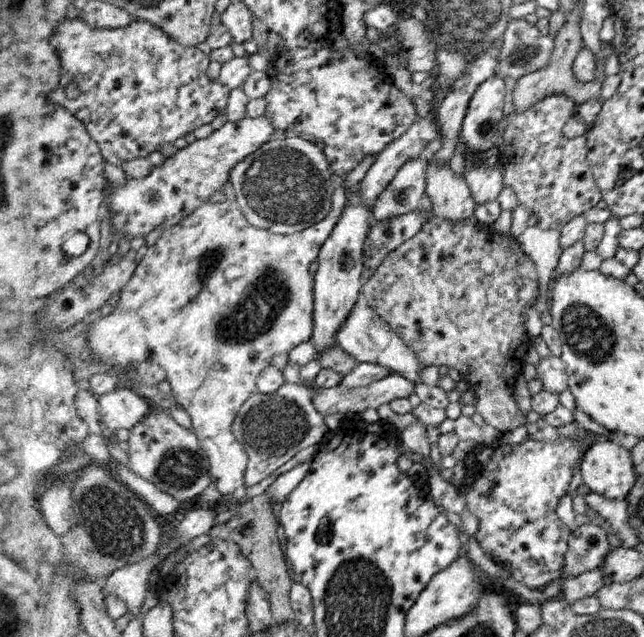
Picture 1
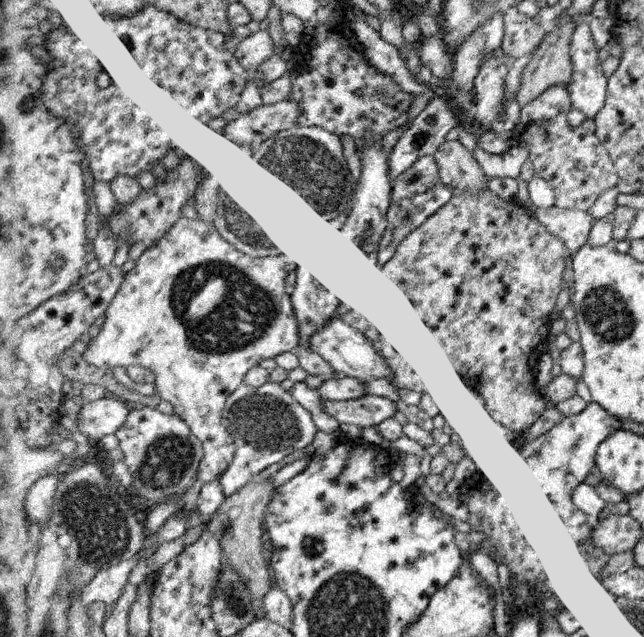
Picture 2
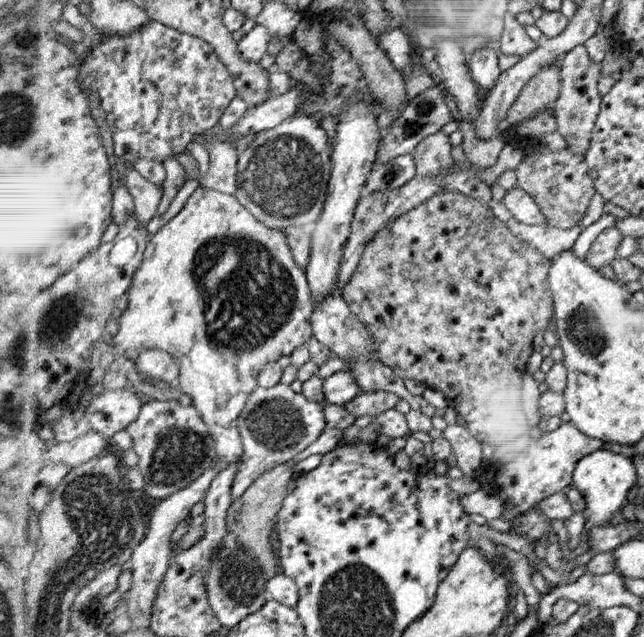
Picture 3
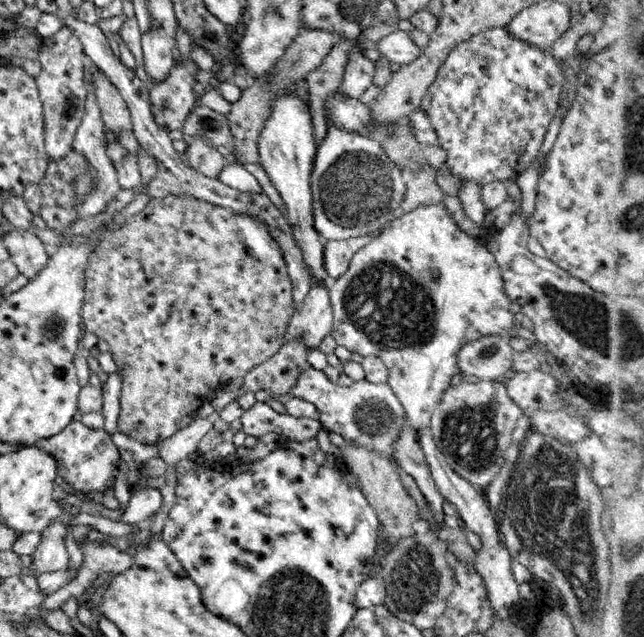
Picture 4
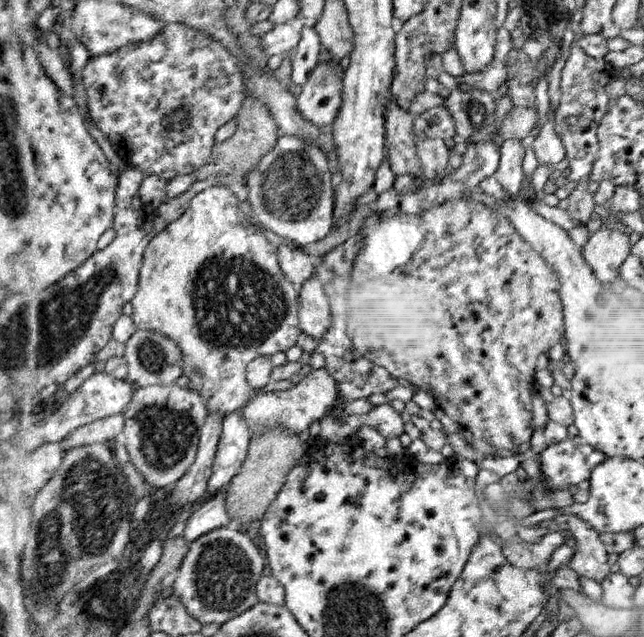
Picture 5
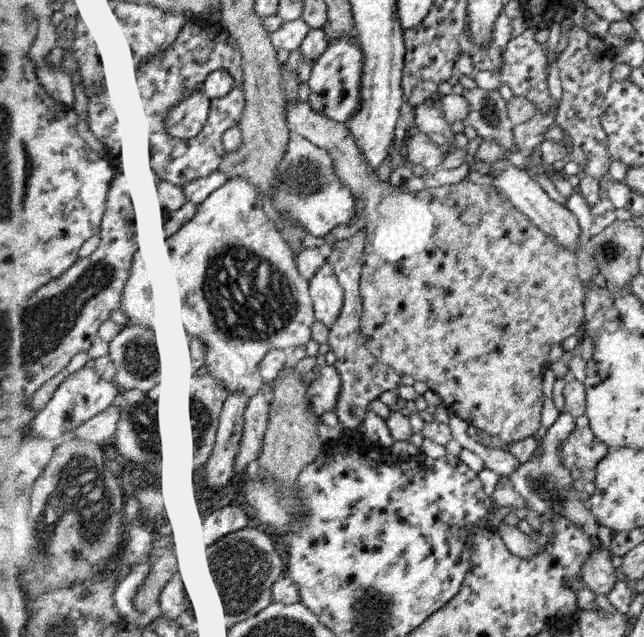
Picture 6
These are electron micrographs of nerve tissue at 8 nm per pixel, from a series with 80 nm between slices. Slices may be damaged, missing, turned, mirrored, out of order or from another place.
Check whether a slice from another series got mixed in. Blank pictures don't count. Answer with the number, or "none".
none

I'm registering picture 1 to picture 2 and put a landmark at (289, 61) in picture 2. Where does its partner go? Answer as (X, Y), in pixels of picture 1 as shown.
(274, 74)

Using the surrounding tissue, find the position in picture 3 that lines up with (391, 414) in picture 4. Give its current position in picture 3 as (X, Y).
(253, 421)

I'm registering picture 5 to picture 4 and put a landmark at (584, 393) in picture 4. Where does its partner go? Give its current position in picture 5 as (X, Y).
(58, 406)

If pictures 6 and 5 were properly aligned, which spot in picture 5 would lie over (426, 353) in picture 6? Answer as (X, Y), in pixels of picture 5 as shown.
(415, 357)

